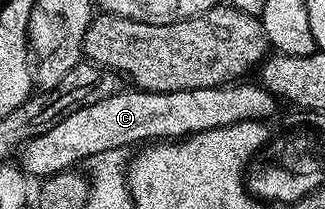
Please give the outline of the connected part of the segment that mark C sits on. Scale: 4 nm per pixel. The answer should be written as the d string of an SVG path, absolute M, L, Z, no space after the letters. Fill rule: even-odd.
M245 83L166 93L152 93L136 87L122 88L110 97L66 112L65 118L55 123L51 131L25 142L25 146L19 150L20 168L30 178L46 179L56 173L72 170L76 161L84 162L101 151L124 150L125 145L140 146L158 139L184 139L195 133L244 121L268 122L269 116L279 106L278 98L268 93L260 83L241 84Z

